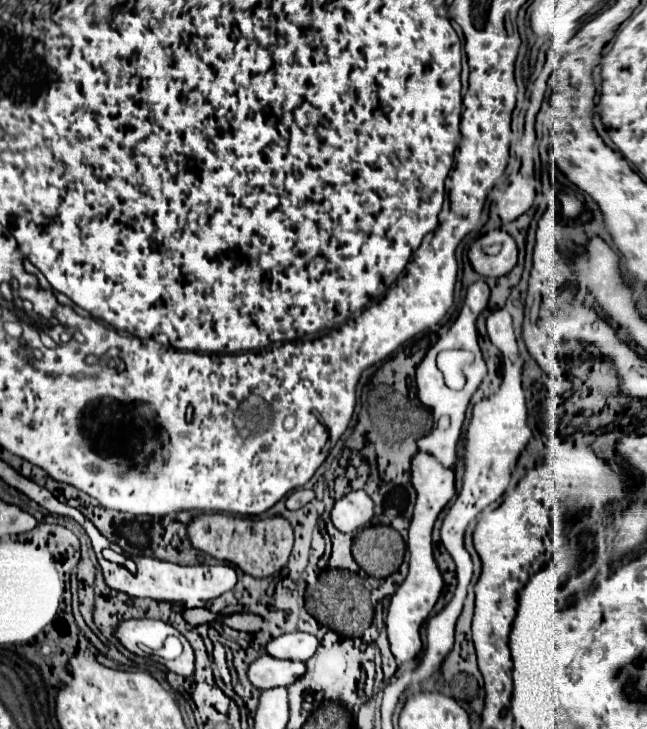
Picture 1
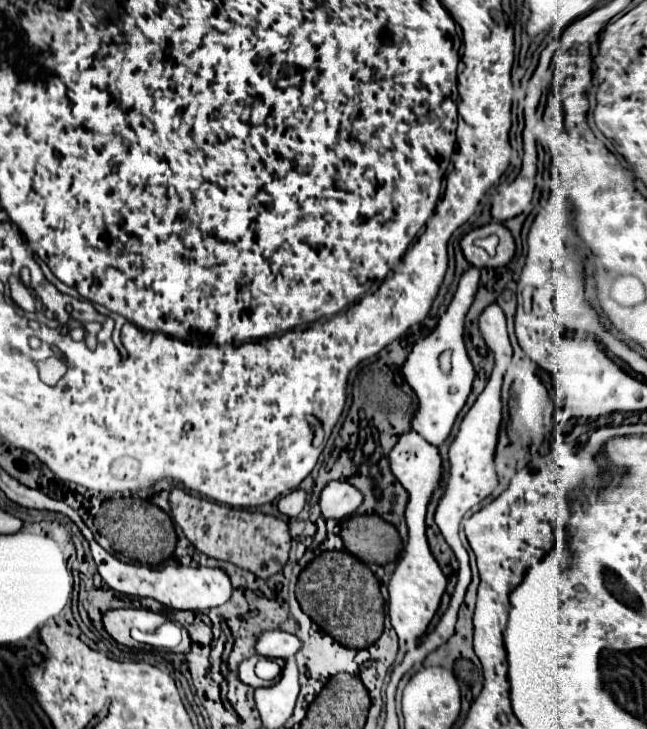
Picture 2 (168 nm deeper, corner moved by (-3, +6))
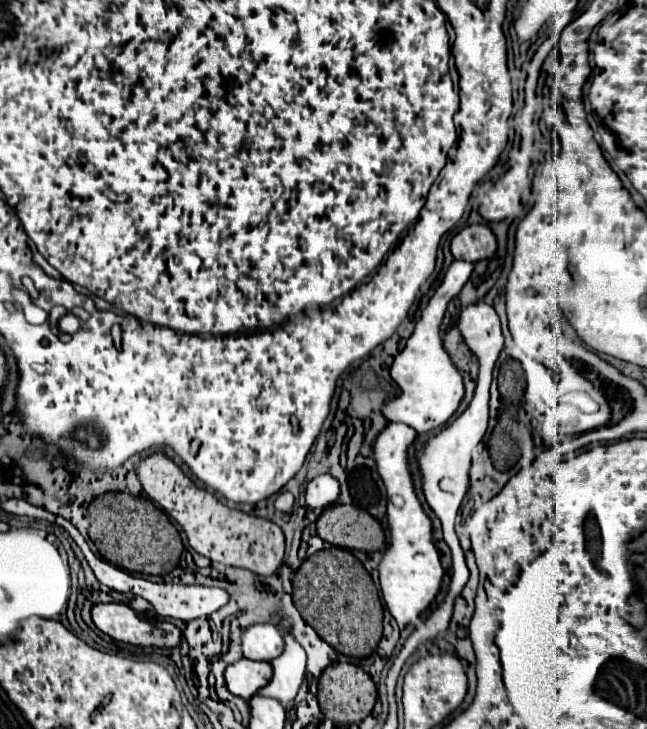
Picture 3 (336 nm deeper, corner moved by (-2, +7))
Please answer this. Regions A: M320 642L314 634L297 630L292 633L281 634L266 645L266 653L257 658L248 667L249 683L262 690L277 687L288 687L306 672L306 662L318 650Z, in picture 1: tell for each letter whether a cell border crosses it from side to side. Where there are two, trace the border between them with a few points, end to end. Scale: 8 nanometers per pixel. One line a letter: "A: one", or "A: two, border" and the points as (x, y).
A: two, border (266, 653), (274, 657), (299, 660), (304, 663)

